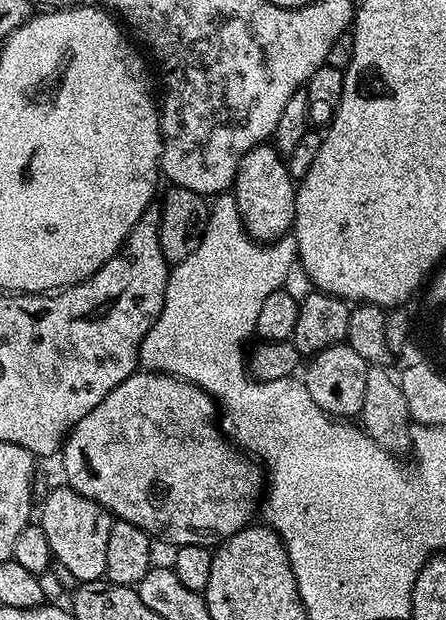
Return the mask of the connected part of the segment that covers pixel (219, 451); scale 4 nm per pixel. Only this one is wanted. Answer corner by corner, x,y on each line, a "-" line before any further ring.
137,370
132,376
125,378
121,386
109,390
109,394
105,394
105,398
101,398
101,402
97,402
97,406
93,406
93,410
89,410
89,414
85,414
85,418
81,418
81,422
77,422
77,426
68,432
61,449
62,456
63,476
67,479
64,480
66,487
77,490
77,494
97,502
106,512
110,512
115,520
133,522
133,526
145,530
147,535
156,541
167,541
176,546
181,544
201,546
212,542
211,540
222,542
229,539
252,523
251,515
254,512
256,515
265,492
264,469
254,459
244,455
228,437
223,435
217,423
217,405
211,399
211,395
195,384
190,384
188,380
181,380
178,376
166,372

